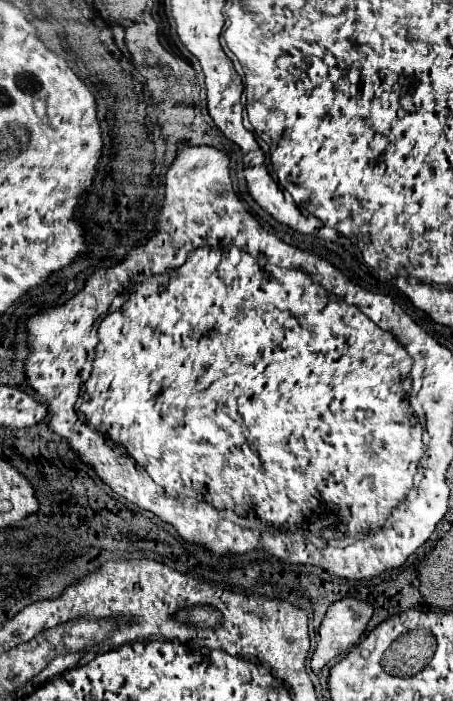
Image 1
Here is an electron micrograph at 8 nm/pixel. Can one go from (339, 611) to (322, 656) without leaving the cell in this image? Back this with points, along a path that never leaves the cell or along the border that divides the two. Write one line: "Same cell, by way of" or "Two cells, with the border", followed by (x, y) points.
Same cell, by way of (327, 635)

